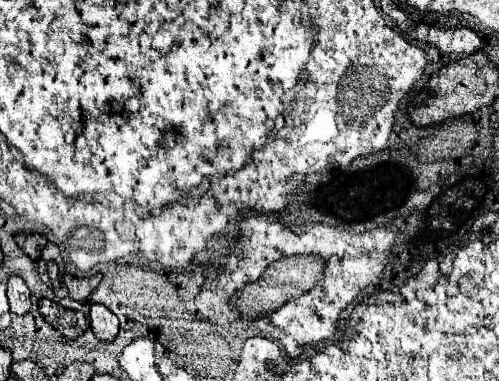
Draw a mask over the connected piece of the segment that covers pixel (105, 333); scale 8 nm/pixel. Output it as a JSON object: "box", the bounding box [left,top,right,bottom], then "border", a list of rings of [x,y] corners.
{"box":[89,303,119,341],"border":[[[97,303],[97,305],[91,307],[91,311],[89,311],[89,323],[91,323],[91,331],[101,341],[113,341],[117,337],[119,319],[105,305]]]}

